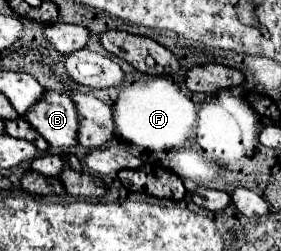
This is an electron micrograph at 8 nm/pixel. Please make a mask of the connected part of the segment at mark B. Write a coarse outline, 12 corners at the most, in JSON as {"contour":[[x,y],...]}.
{"contour":[[46,95],[24,119],[54,149],[78,145],[78,109]]}

